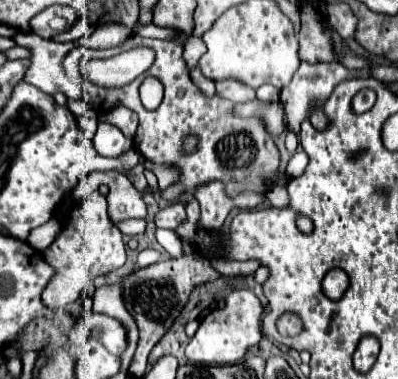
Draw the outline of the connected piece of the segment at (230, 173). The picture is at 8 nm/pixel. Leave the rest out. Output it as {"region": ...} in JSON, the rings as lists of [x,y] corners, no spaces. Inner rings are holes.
{"region":[[[139,35],[129,37],[117,47],[103,49],[103,51],[91,51],[87,47],[79,47],[79,51],[85,51],[85,59],[107,59],[121,51],[133,49],[137,45],[147,45],[155,49],[157,57],[151,69],[141,73],[135,81],[131,81],[125,87],[115,89],[99,89],[97,95],[89,95],[89,103],[93,109],[109,109],[115,105],[125,105],[133,109],[139,115],[139,129],[135,135],[135,147],[143,153],[145,159],[155,163],[171,163],[181,167],[181,175],[177,185],[169,187],[162,192],[162,197],[168,202],[176,202],[183,191],[191,191],[201,183],[207,181],[245,181],[249,185],[263,185],[259,181],[261,177],[271,177],[279,169],[279,151],[273,139],[267,135],[267,129],[263,129],[263,121],[257,117],[237,117],[231,109],[235,109],[233,101],[225,101],[223,97],[207,97],[199,87],[193,85],[189,77],[189,67],[185,63],[183,55],[183,43],[181,41],[159,41],[159,39],[145,39]],[[145,77],[157,77],[163,87],[165,95],[161,105],[155,111],[149,111],[143,107],[139,99],[139,87]],[[187,135],[197,137],[197,147],[193,153],[185,153],[183,145]]]}

